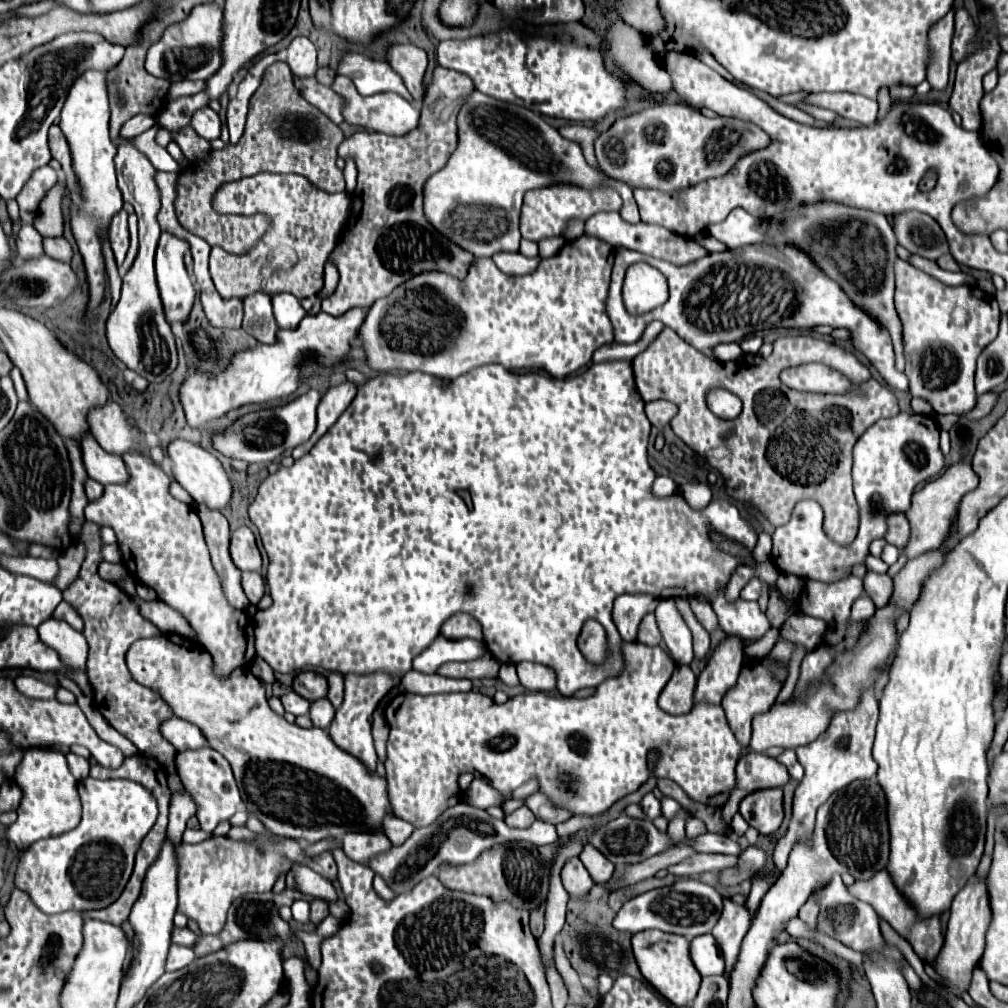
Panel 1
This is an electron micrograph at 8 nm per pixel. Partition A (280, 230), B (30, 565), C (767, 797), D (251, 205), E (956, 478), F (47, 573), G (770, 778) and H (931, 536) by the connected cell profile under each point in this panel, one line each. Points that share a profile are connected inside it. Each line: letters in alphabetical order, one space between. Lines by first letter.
A D
B F
C
E H
G

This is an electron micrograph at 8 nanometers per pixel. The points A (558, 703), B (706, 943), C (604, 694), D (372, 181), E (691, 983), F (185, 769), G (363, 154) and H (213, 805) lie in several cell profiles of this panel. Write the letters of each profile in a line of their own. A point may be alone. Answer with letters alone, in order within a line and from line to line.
A C
B
D G
E
F H

